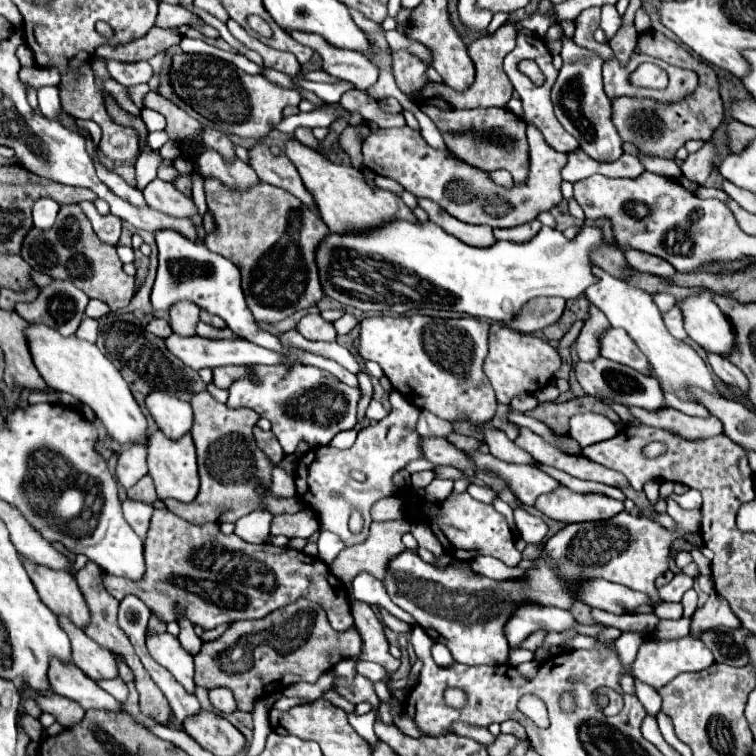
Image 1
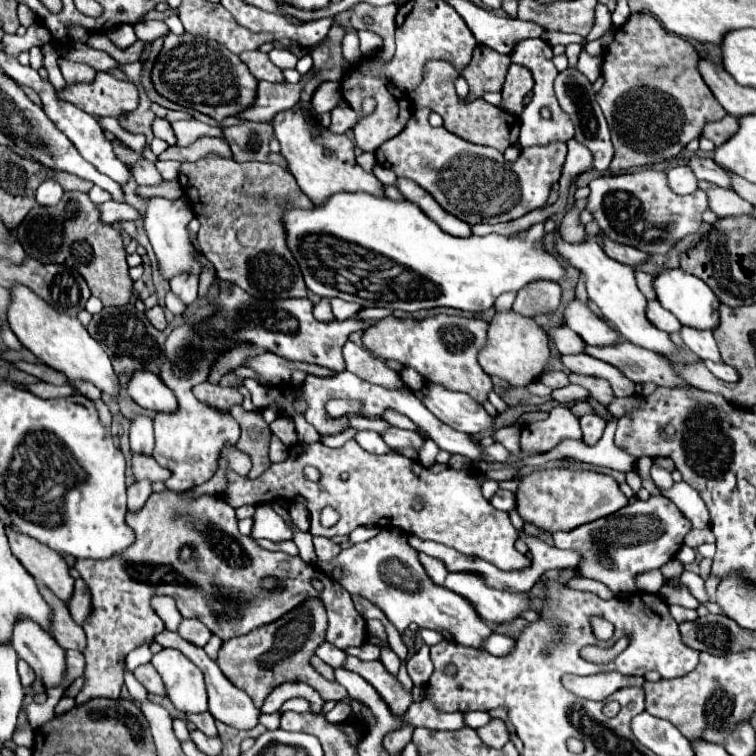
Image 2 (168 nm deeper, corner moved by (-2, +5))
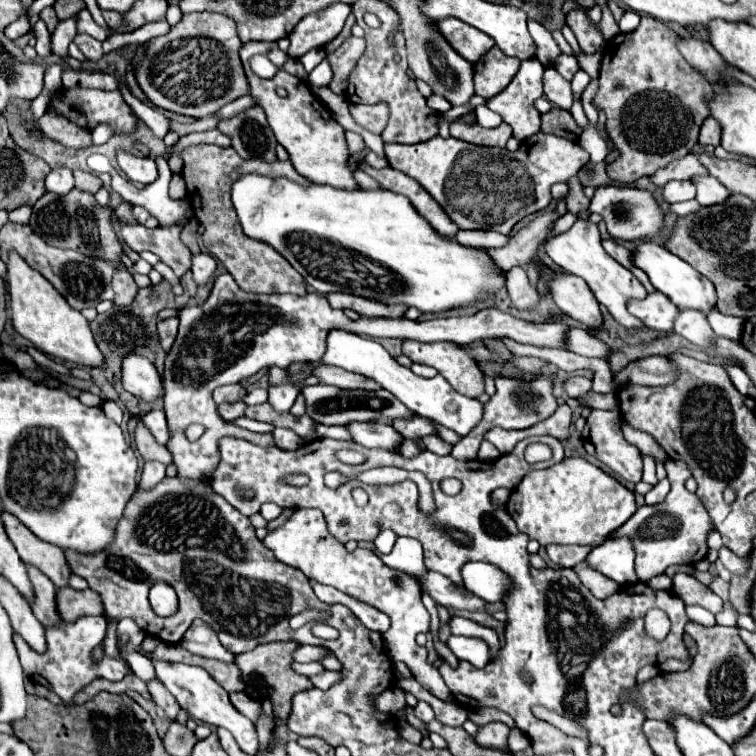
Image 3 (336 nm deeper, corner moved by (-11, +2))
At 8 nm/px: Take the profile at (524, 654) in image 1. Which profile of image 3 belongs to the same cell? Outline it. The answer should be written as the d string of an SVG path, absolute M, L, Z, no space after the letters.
M449 636L447 646L453 654L461 660L471 662L475 668L485 668L489 662L489 648L487 642L481 638L467 638L467 636Z

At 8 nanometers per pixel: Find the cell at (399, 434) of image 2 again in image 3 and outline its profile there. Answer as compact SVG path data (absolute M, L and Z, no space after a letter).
M351 422L347 424L349 432L353 434L355 442L359 442L365 448L383 448L393 450L401 446L403 436L389 424L379 422Z

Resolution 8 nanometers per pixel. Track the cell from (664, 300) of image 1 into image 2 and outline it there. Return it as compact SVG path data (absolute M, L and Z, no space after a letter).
M636 271L638 289L644 293L646 299L656 299L654 289L652 289L652 281L654 281L654 275L648 275L648 273L644 273L644 271Z

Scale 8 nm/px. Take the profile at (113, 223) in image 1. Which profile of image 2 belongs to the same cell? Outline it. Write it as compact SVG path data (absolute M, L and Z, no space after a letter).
M108 201L100 205L100 213L102 213L102 221L112 225L116 221L124 221L124 219L140 219L140 213L130 207L128 203L118 203L118 201Z

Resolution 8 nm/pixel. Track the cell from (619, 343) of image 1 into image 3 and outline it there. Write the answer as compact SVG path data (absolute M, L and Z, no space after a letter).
M553 272L549 292L553 296L553 302L561 308L563 314L567 314L569 318L577 320L579 324L591 330L601 330L603 316L599 310L599 302L585 284L585 280L573 274Z

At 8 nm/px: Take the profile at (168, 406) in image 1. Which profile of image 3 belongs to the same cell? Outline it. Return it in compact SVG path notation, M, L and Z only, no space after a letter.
M127 354L123 360L123 388L143 402L153 402L165 392L157 368L147 358L135 354Z

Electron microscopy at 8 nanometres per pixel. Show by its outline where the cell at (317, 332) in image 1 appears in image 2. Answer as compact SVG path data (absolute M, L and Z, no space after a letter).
M320 299L320 303L314 305L314 317L318 321L330 321L330 319L334 319L332 309L330 309L330 299Z

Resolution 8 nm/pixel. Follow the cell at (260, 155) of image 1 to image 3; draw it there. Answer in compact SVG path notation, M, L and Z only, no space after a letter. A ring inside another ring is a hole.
M255 106L247 112L241 112L239 116L231 120L223 120L217 126L225 136L231 138L235 152L249 160L249 158L259 158L265 162L275 162L275 146L277 140L267 124L265 112ZM235 136L235 138L233 138Z

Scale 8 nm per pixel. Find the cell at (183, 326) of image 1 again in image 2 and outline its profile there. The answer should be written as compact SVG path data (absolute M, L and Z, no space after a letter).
M180 273L178 277L172 277L170 287L186 305L190 305L198 297L198 275Z

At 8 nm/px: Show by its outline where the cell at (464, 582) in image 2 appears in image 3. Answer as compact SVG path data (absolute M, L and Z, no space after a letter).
M427 572L425 576L419 576L419 582L423 590L429 592L429 596L449 608L455 610L469 610L469 612L485 612L487 602L473 592L469 592L461 584L453 584L439 572Z

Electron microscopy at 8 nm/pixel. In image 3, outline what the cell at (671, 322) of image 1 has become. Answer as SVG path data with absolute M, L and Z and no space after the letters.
M661 292L647 294L645 300L631 300L627 308L633 316L643 320L647 328L667 332L667 334L673 330L673 322L679 314L679 310L671 306L671 300L667 300L667 296L663 296Z

